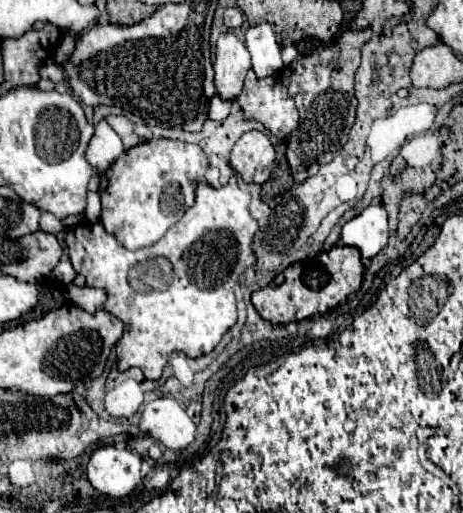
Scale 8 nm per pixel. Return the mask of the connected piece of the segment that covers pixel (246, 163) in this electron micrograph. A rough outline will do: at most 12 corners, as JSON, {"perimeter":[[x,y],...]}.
{"perimeter":[[261,131],[235,143],[229,165],[245,183],[263,185],[275,149]]}

